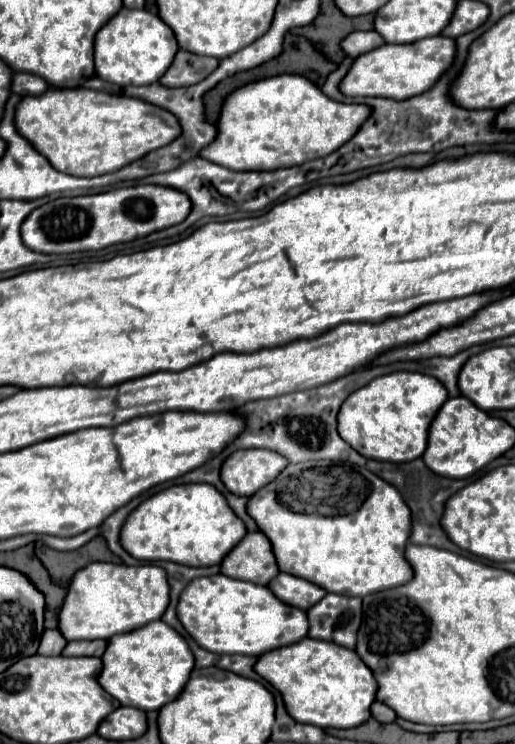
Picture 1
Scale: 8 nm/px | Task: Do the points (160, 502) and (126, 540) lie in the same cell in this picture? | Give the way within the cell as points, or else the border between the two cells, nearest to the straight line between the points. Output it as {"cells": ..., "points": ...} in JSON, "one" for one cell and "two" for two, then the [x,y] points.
{"cells":"one","points":[[143,508]]}

